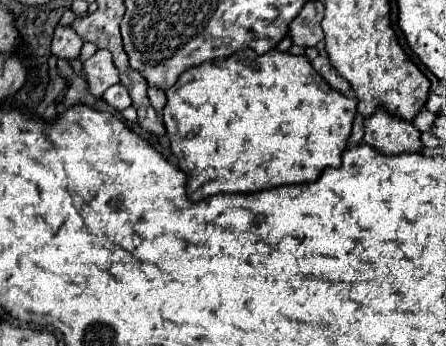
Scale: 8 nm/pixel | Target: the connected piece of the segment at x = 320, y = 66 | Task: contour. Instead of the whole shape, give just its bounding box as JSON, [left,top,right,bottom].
[312,56,350,94]

